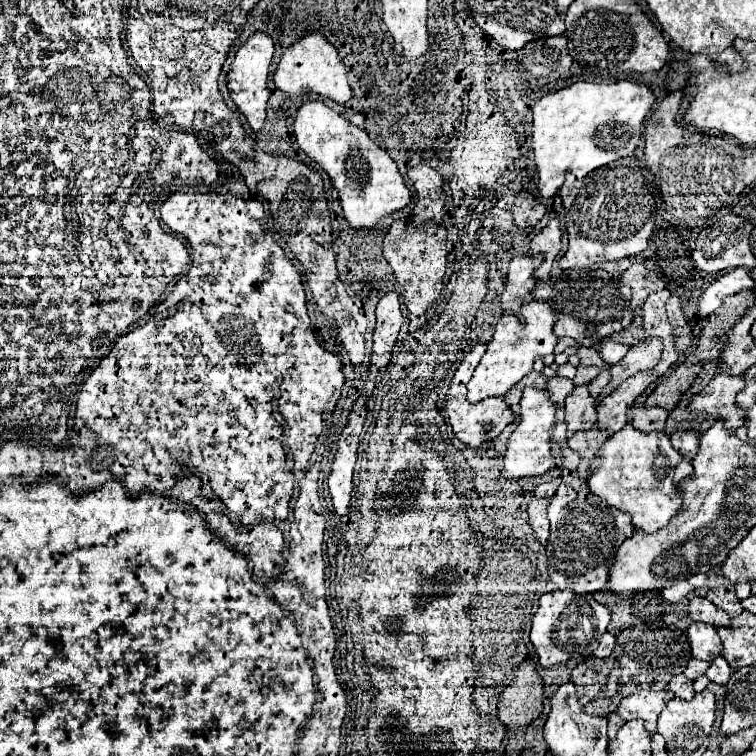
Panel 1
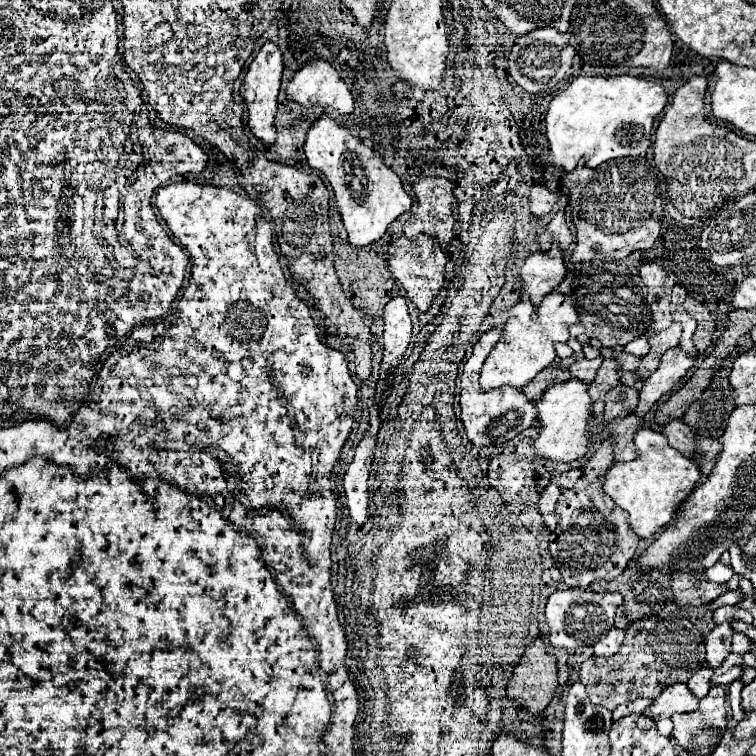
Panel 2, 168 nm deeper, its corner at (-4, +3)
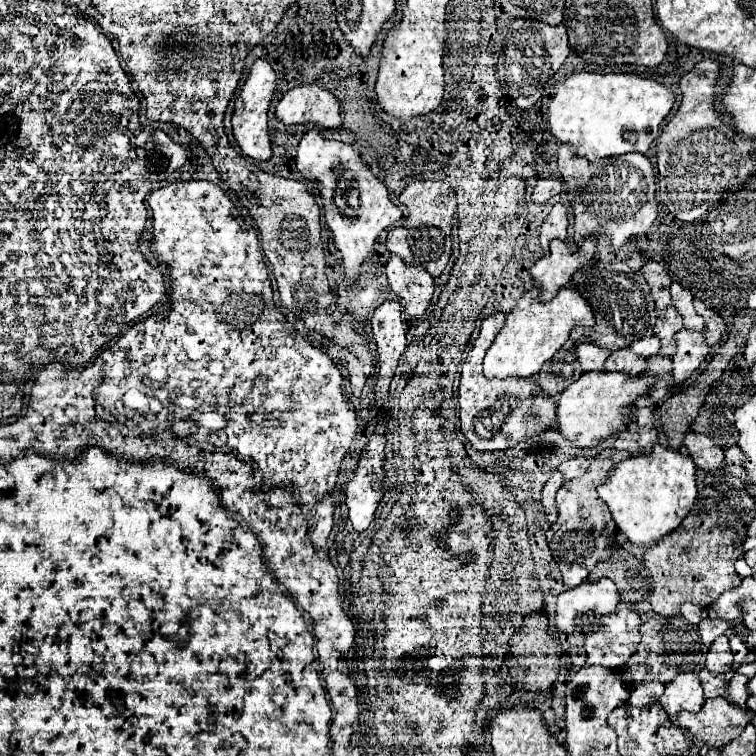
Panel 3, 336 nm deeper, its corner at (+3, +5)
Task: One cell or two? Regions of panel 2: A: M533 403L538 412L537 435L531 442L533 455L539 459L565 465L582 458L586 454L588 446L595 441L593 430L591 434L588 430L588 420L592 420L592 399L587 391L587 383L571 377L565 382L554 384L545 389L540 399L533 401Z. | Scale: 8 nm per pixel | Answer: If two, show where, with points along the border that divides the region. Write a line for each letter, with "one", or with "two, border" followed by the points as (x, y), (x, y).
A: one

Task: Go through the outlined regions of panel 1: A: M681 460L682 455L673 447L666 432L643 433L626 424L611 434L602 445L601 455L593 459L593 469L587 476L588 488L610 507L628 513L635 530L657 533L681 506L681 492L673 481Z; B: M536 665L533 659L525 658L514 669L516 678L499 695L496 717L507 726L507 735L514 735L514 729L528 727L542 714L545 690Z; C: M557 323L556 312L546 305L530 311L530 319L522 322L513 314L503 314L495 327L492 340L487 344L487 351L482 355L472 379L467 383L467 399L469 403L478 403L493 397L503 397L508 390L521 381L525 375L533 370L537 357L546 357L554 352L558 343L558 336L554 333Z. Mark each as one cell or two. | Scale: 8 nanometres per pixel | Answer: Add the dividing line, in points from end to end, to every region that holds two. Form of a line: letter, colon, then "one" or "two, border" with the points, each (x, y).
A: one
B: one
C: one

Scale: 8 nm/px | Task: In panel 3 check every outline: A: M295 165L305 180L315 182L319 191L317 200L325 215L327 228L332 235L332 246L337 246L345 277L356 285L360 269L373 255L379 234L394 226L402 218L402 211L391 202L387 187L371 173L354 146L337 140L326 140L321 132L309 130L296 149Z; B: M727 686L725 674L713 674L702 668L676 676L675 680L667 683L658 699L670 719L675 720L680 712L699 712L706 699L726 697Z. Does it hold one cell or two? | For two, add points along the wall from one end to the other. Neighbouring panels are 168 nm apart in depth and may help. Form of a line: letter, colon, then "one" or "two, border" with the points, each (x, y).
A: one
B: two, border (698, 671), (697, 675), (702, 685), (703, 695), (706, 698)

